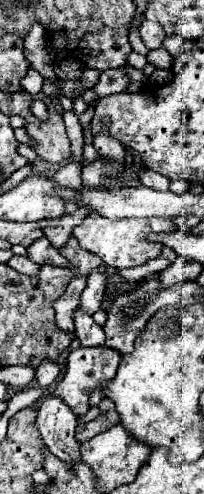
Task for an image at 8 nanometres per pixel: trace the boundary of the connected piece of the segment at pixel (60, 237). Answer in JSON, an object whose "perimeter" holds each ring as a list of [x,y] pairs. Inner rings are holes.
{"perimeter":[[[79,206],[73,214],[65,214],[61,218],[43,218],[39,220],[39,226],[43,228],[45,236],[49,238],[49,242],[55,246],[55,248],[61,248],[67,238],[71,236],[71,228],[79,226],[81,220],[91,214],[93,208],[87,208],[87,206]]]}

